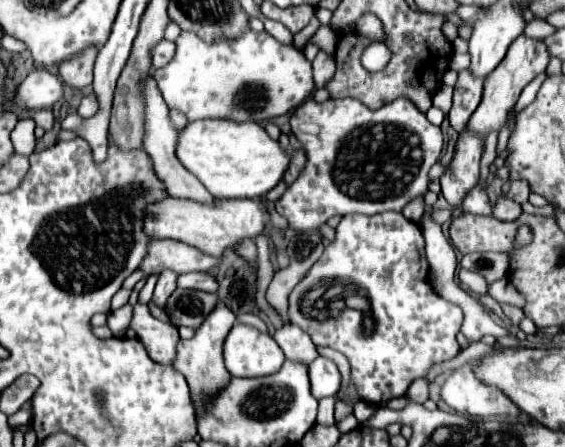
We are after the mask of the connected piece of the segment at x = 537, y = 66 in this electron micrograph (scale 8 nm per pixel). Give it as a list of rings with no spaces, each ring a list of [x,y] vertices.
[[[525,34],[517,36],[517,40],[509,46],[505,58],[501,60],[501,64],[495,68],[493,74],[487,76],[485,80],[485,90],[483,90],[483,100],[481,104],[477,106],[477,110],[473,112],[471,120],[469,120],[469,128],[475,130],[479,136],[487,136],[491,130],[501,130],[505,118],[507,118],[507,112],[515,106],[521,90],[541,72],[545,72],[549,64],[549,52],[547,52],[547,46],[543,40],[535,40],[535,38],[529,38]]]

